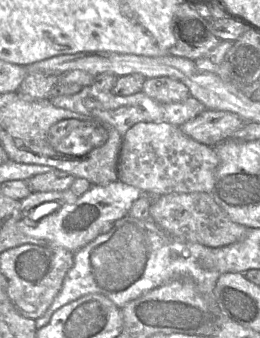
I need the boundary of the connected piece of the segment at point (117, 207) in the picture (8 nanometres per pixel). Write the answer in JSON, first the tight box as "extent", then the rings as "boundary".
{"extent":[17,180,141,253],"boundary":[[[119,180],[104,186],[93,185],[75,203],[65,204],[39,219],[22,219],[17,228],[27,236],[54,243],[75,253],[99,236],[106,224],[128,215],[131,206],[141,194],[139,189]]]}

